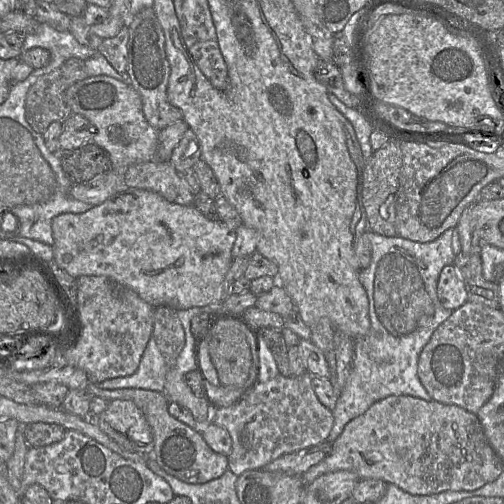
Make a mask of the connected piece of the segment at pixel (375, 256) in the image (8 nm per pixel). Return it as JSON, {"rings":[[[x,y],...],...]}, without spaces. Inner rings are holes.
{"rings":[[[450,228],[442,233],[437,239],[431,242],[421,243],[416,241],[411,241],[406,238],[399,236],[395,237],[386,237],[377,233],[374,233],[368,230],[368,237],[372,245],[372,257],[370,265],[366,269],[361,269],[359,272],[359,280],[363,287],[366,290],[368,301],[369,301],[369,319],[370,319],[370,331],[369,333],[359,339],[355,340],[355,353],[353,358],[353,365],[351,373],[348,377],[347,383],[343,390],[340,393],[337,404],[332,411],[334,416],[334,425],[331,429],[331,432],[325,442],[333,443],[342,433],[345,426],[355,418],[363,415],[374,403],[388,397],[388,396],[398,396],[398,395],[408,395],[416,398],[420,398],[426,401],[434,401],[433,398],[429,395],[425,387],[422,385],[418,377],[418,360],[421,351],[430,341],[434,331],[446,321],[453,313],[453,311],[448,310],[442,306],[437,296],[437,284],[440,273],[442,269],[447,265],[453,265],[456,259],[457,254],[461,253],[461,241],[459,233],[455,228]]]}

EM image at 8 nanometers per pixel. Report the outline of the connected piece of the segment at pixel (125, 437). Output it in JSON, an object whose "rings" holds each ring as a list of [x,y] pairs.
{"rings":[[[113,400],[96,417],[99,428],[123,449],[150,455],[154,449],[151,428],[141,410],[130,400]]]}

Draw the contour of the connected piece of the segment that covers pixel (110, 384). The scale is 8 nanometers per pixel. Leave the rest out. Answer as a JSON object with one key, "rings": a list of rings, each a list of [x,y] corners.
{"rings":[[[152,335],[134,374],[93,384],[106,390],[134,388],[162,392],[165,386],[166,374],[167,368],[164,358]]]}

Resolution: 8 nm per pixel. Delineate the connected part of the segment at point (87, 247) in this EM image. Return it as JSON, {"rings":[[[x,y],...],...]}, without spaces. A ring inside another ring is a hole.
{"rings":[[[128,188],[84,213],[63,213],[56,216],[52,220],[51,227],[54,238],[52,245],[53,260],[60,268],[75,278],[83,275],[111,277],[135,291],[141,299],[153,307],[167,306],[176,311],[194,307],[213,311],[221,309],[221,304],[223,303],[221,302],[221,286],[234,260],[232,248],[236,240],[236,229],[228,227],[221,220],[206,218],[194,205],[185,206],[172,203],[151,190]]]}

